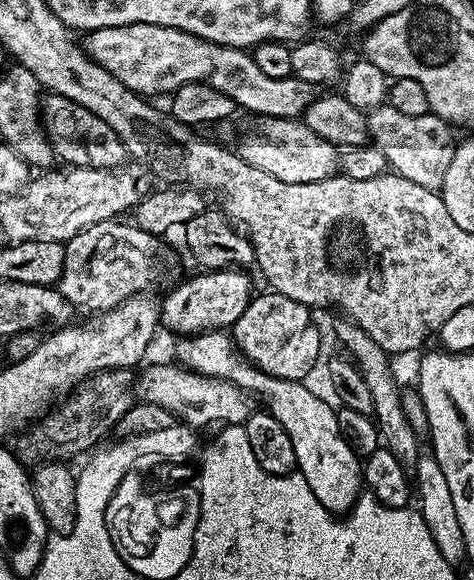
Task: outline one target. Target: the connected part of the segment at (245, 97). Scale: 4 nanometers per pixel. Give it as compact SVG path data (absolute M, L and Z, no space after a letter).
M136 23L94 29L87 32L85 37L82 48L72 36L65 36L63 52L74 54L82 67L92 64L102 66L138 96L168 95L182 85L207 82L217 94L227 100L232 99L236 104L260 114L260 117L290 120L301 118L314 100L310 85L293 76L284 79L268 77L247 50L214 44L178 28Z

